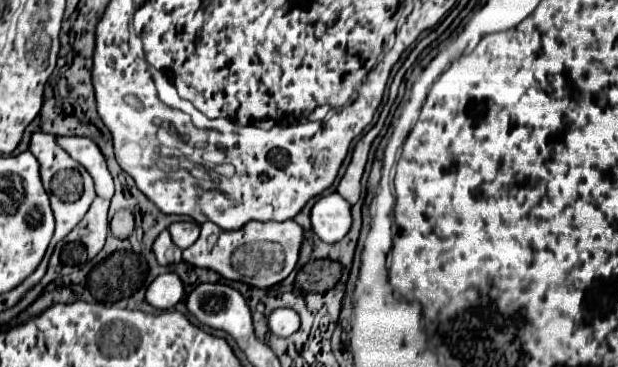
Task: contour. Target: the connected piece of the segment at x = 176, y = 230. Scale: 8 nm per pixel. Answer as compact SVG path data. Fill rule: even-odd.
M175 222L169 226L169 232L171 232L171 238L173 242L185 250L189 248L191 244L197 242L199 234L201 234L201 226L197 222Z

